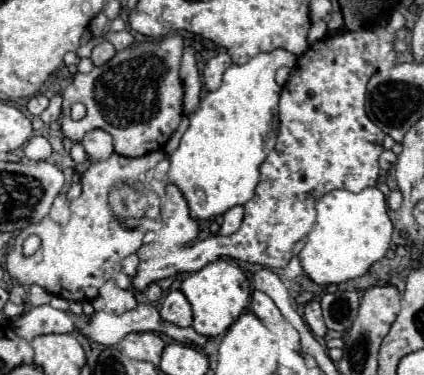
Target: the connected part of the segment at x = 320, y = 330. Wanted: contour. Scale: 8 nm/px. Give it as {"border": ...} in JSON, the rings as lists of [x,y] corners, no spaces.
{"border":[[[311,300],[305,304],[305,322],[307,326],[311,328],[311,332],[317,336],[317,338],[325,338],[327,334],[327,326],[323,324],[323,316],[321,316],[321,304],[317,300]]]}

